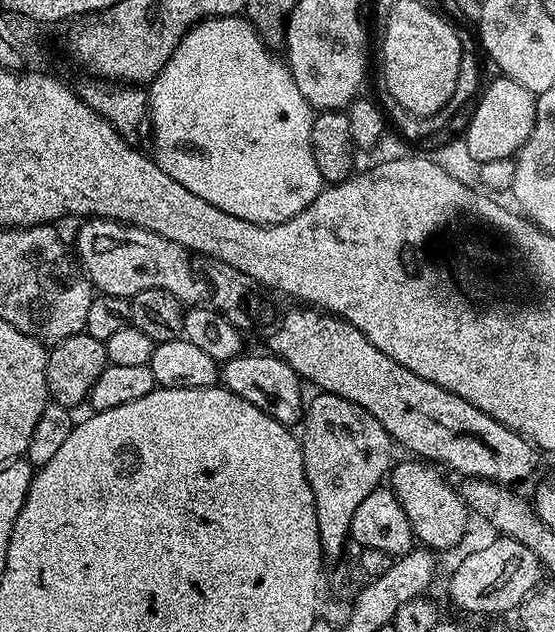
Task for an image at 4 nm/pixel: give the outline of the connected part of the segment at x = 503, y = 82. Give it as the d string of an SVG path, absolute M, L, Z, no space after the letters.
M502 75L496 78L496 81L491 81L488 85L486 82L485 88L478 94L470 110L471 122L465 132L469 152L479 162L514 158L533 131L536 94L521 87L521 83L513 83L513 79Z

